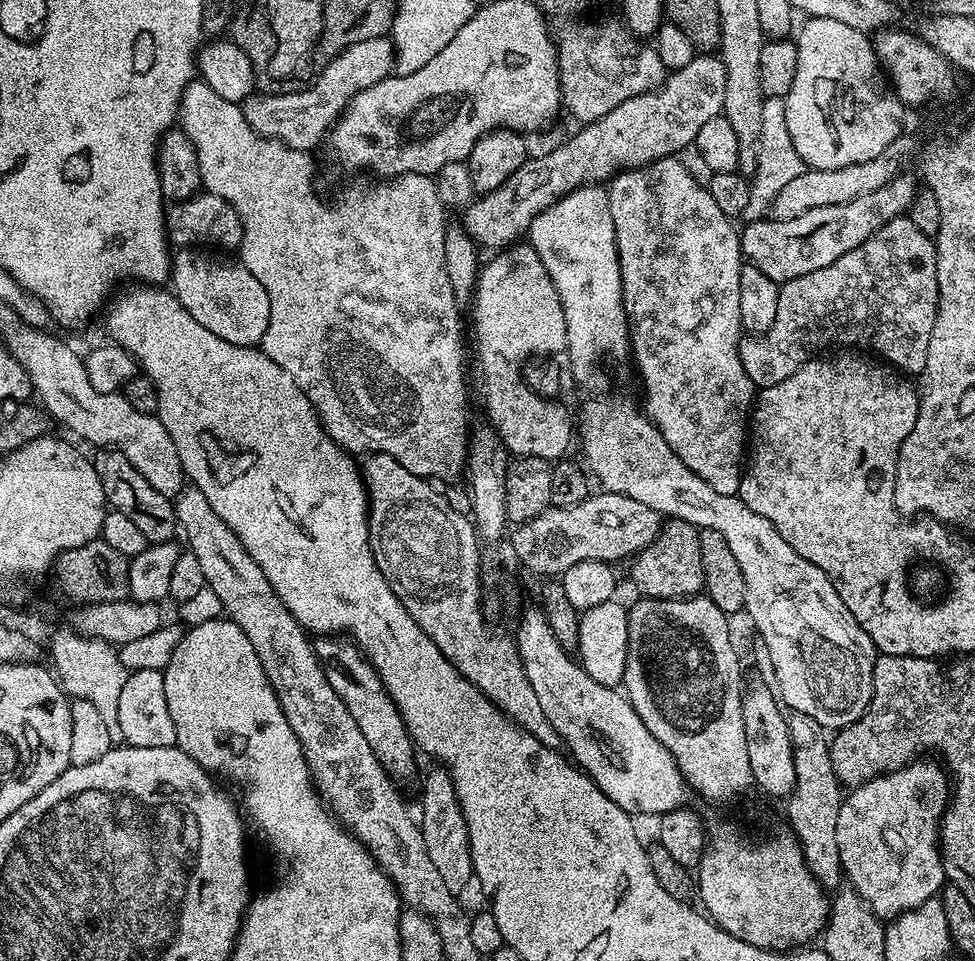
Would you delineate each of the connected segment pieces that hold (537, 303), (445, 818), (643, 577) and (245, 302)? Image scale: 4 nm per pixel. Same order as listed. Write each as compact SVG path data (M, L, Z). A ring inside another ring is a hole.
M521 243L497 251L492 261L481 267L476 277L476 290L470 301L472 307L472 336L476 339L476 356L480 361L476 364L476 384L480 387L480 396L484 399L484 408L488 411L487 423L499 434L500 440L513 457L537 456L544 460L539 452L554 452L552 436L560 436L560 432L552 432L552 420L538 420L538 406L548 408L548 412L560 412L560 416L570 416L569 409L559 401L534 394L524 384L522 373L530 358L548 358L552 352L563 353L568 347L566 338L566 314L562 310L562 302L558 298L558 290L554 282L549 280L546 266L534 255L531 247Z
M436 766L436 769L433 770L432 773L429 774L428 777L424 780L424 789L420 792L420 816L418 812L418 823L420 825L420 829L422 830L422 838L426 838L426 850L430 854L431 860L434 861L434 867L438 869L438 875L446 881L446 886L451 892L455 892L457 894L463 893L462 890L467 886L468 883L473 883L474 873L472 871L472 855L470 854L470 838L468 837L468 831L466 830L466 818L462 814L462 810L460 809L460 803L458 802L458 794L454 790L454 782L450 778L450 774L448 773L447 768L443 766Z
M672 518L660 529L660 536L650 546L631 557L632 580L643 595L656 600L678 600L695 596L703 589L702 546L700 529L690 522Z
M192 246L177 252L172 256L170 288L190 318L206 326L210 334L218 334L218 338L226 338L226 342L234 342L239 348L259 345L270 322L270 298L266 298L262 282L235 259L215 260L215 255Z

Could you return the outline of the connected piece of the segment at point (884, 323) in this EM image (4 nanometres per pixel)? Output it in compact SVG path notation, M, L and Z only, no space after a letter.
M907 215L899 216L862 242L862 246L850 250L850 254L842 254L838 262L781 284L774 326L763 334L745 335L740 341L742 370L746 370L757 389L769 388L778 382L786 382L786 378L807 360L835 349L832 348L835 344L857 344L877 352L872 354L901 373L920 374L926 366L926 350L930 350L930 333L934 331L937 306L938 270L933 237L918 230Z

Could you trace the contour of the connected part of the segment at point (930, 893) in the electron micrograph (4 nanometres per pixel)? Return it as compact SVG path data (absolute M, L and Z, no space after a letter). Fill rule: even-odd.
M917 758L912 763L900 768L897 772L881 774L868 780L865 784L851 789L841 799L838 810L838 854L840 855L840 867L847 883L855 888L860 897L872 907L875 916L881 918L895 918L910 908L922 906L928 900L933 899L945 887L944 862L940 859L940 825L950 803L950 776L943 763L931 764L928 758Z

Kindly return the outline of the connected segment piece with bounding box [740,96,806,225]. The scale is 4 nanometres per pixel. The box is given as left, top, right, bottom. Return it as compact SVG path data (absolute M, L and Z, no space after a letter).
M771 96L765 99L762 110L762 134L759 136L756 152L756 168L750 178L749 205L743 210L741 223L753 224L771 215L773 201L783 187L794 182L806 170L804 159L794 148L786 123L786 108L783 97Z

